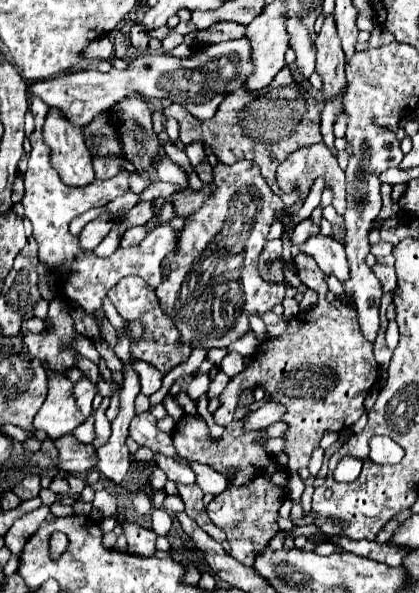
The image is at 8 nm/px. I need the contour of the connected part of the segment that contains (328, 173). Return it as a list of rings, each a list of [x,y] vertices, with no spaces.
[[[316,143],[312,147],[300,149],[292,153],[280,167],[278,167],[278,185],[284,191],[292,191],[298,187],[300,197],[306,195],[314,183],[314,179],[324,177],[326,187],[334,191],[334,209],[336,213],[346,211],[346,179],[344,171],[338,167],[336,157],[326,149],[324,143]]]

